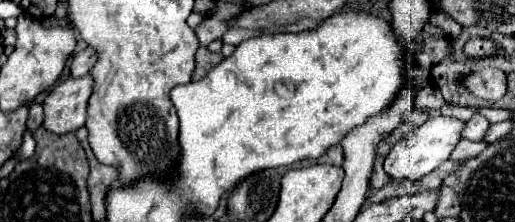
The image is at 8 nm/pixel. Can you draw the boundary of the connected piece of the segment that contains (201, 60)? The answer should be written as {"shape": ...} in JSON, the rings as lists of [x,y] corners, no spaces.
{"shape":[[[200,48],[196,52],[196,68],[194,68],[194,74],[192,74],[192,80],[200,80],[204,78],[204,74],[214,68],[224,56],[222,54],[212,54],[208,48]]]}

